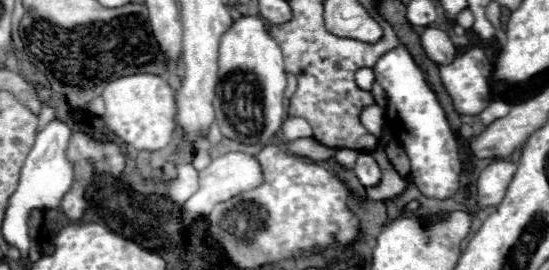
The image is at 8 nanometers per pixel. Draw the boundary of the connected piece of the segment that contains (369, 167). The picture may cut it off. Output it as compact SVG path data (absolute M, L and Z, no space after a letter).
M361 152L359 158L357 158L357 164L355 164L355 176L359 178L359 182L365 186L365 188L371 188L371 186L377 186L381 182L381 168L379 164L375 162L375 158L367 152Z

